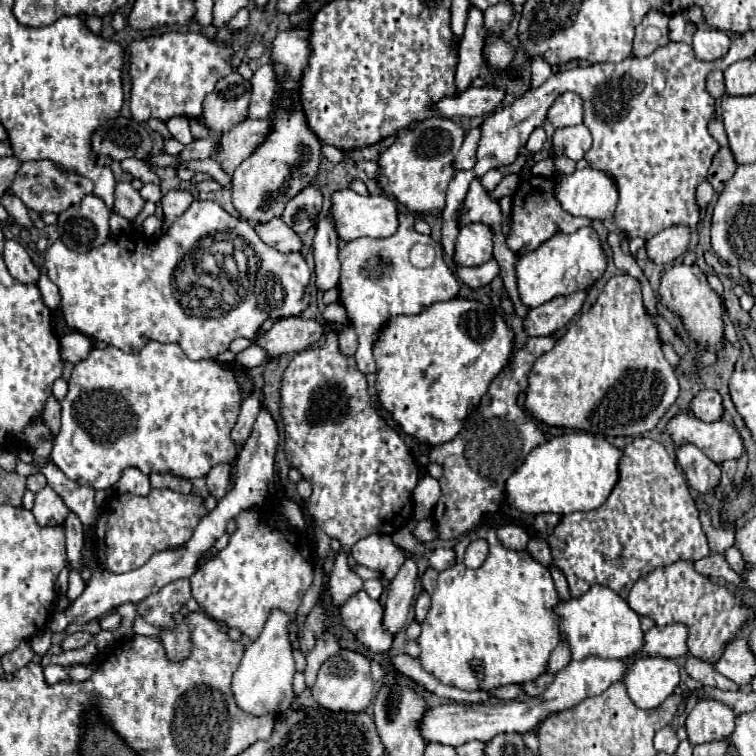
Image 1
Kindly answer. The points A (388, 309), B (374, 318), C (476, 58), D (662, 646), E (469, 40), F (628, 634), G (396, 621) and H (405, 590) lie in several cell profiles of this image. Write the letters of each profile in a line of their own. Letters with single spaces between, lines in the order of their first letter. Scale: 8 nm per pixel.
A B
C E
D
F
G H

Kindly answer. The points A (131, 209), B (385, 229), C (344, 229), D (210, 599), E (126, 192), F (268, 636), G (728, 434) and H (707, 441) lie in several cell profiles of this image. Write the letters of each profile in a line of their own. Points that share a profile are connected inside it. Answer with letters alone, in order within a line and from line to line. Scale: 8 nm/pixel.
A E
B C
D
F
G H

